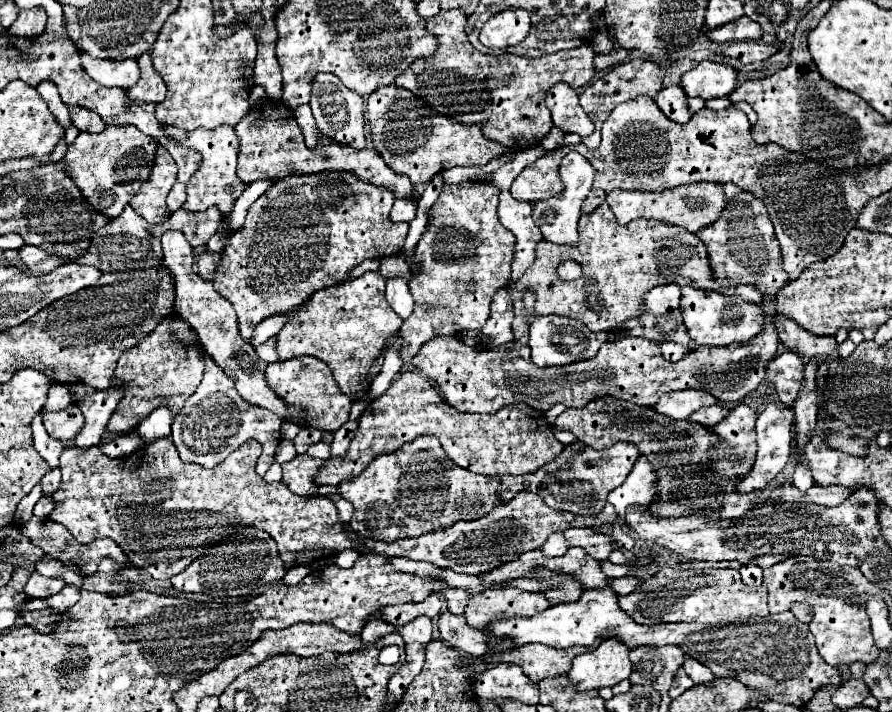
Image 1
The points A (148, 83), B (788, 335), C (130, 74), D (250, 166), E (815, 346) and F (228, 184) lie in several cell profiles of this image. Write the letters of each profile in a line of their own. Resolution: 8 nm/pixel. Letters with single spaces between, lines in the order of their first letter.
A
B E
C
D
F

